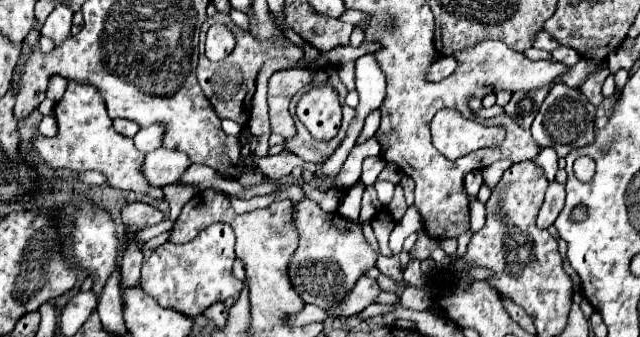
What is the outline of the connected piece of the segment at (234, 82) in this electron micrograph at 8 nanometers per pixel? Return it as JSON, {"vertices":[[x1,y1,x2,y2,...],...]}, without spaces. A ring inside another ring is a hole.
{"vertices":[[211,16,203,22,203,28,200,31,199,37,199,61,197,66,197,80,199,80,199,86,203,88,207,100,213,104,215,112,221,116,221,118,231,118,235,120,237,124,245,126,247,120,249,120,249,110,251,110,251,98,253,98,253,92,255,92,255,78,257,78,257,72,261,70,261,66,271,60,271,58,289,58,293,60,293,56,303,56,303,50,297,48,295,44,291,44,289,40,277,40,277,42,257,42,249,32,243,32,241,28,237,28,229,16],[215,22,221,22,225,24,233,34,235,34,235,48,233,52,225,58,225,60,219,60,219,62,211,62,207,60,205,56,205,34,209,30,209,26,213,26]]}

